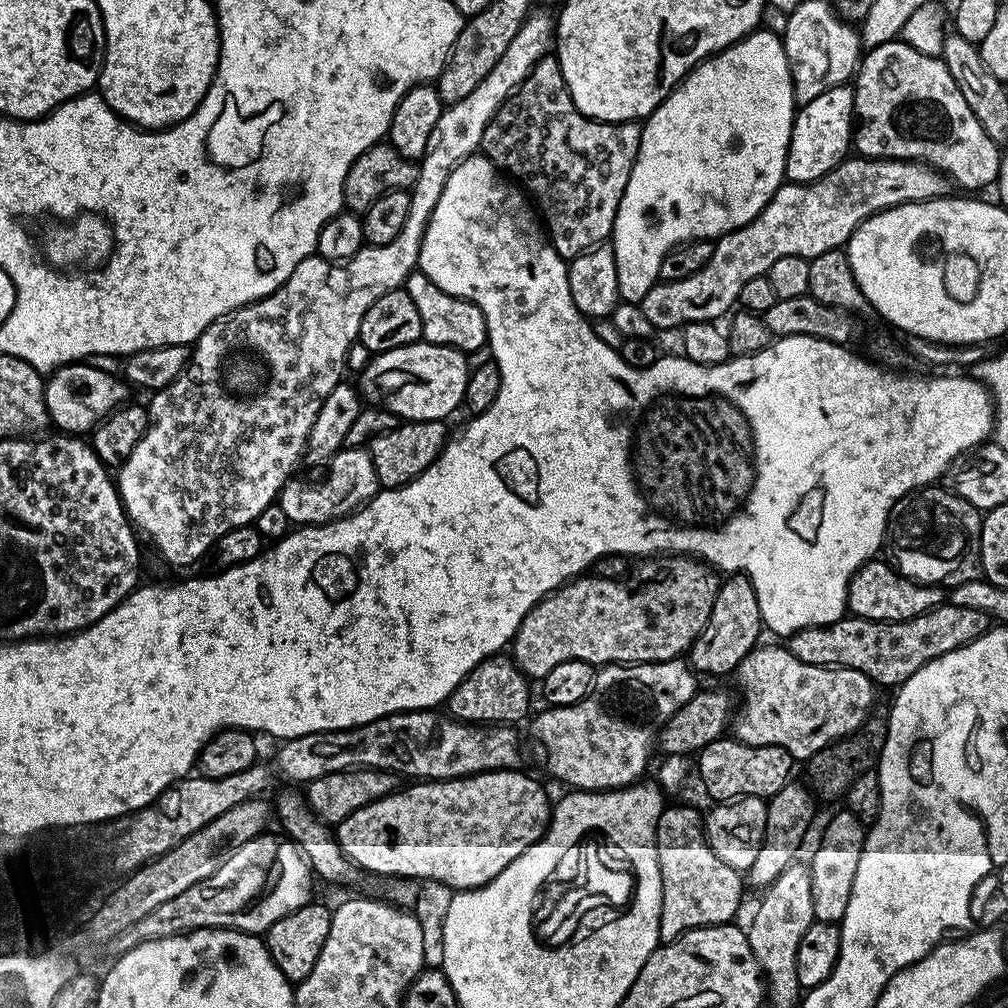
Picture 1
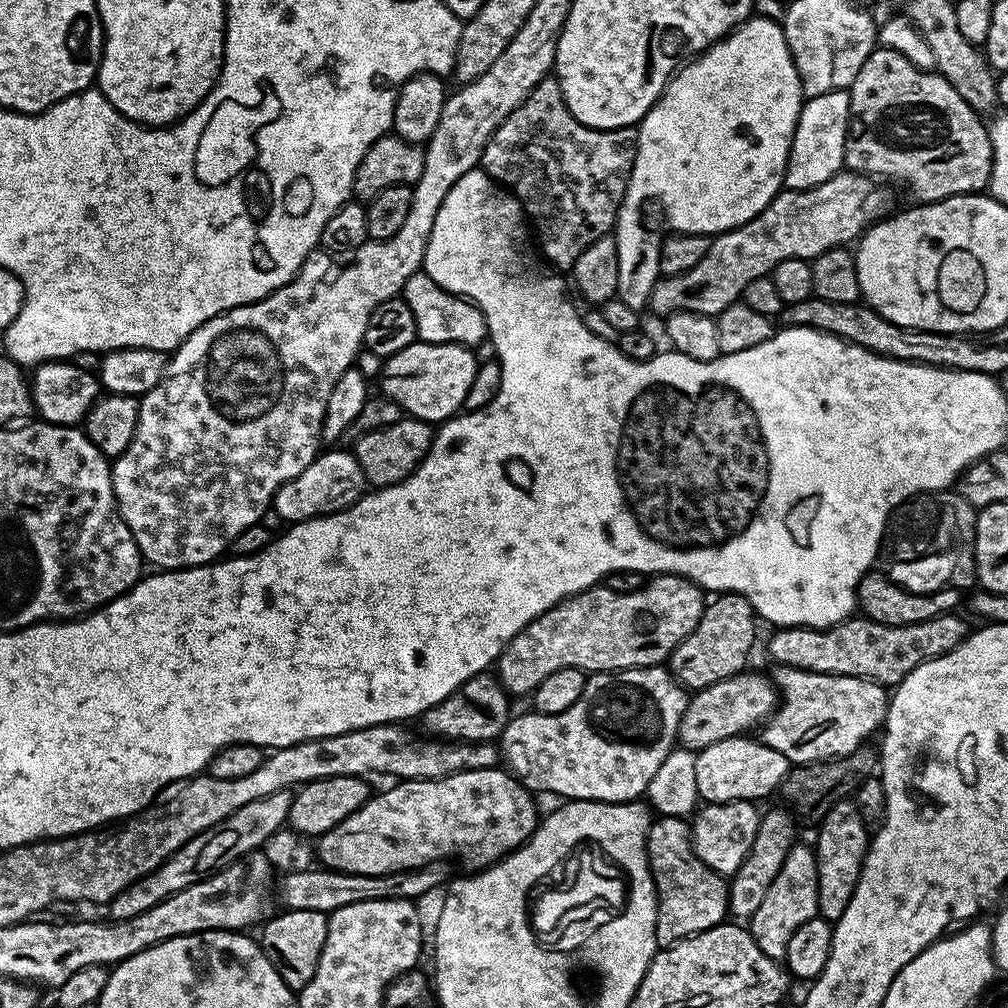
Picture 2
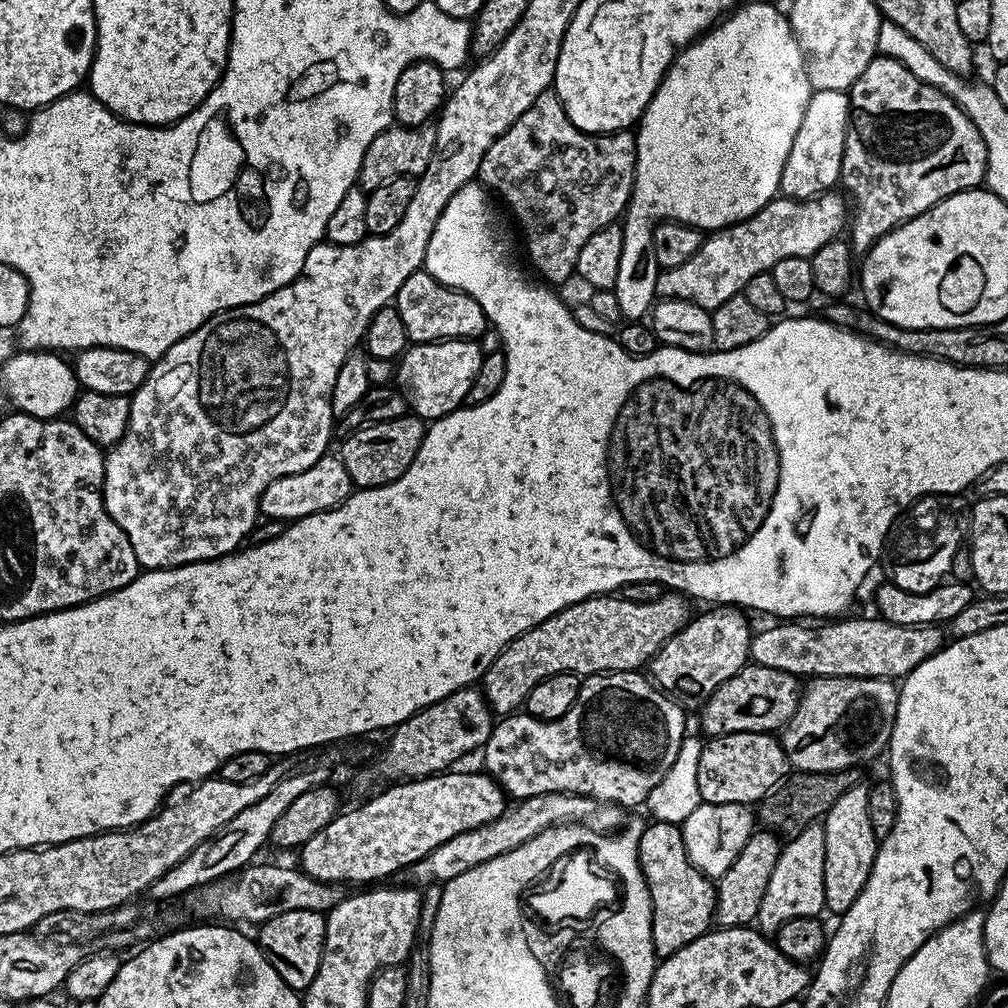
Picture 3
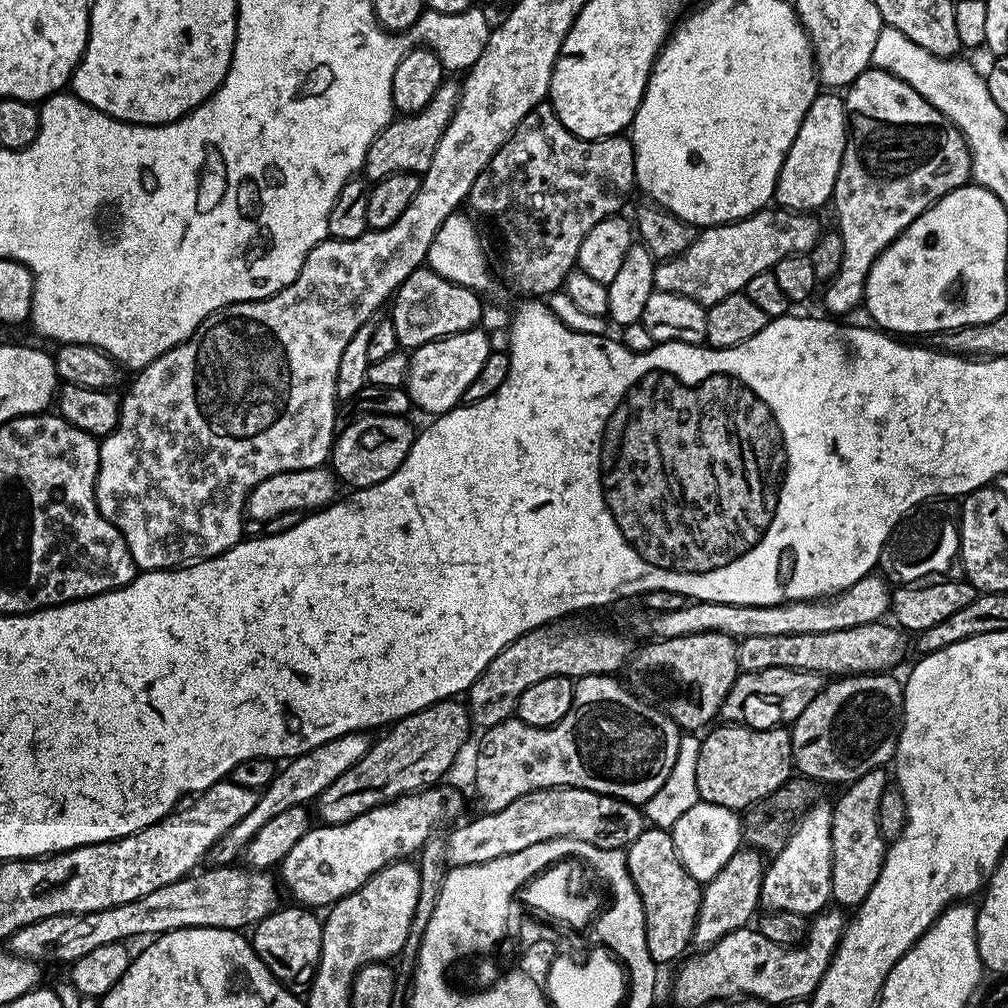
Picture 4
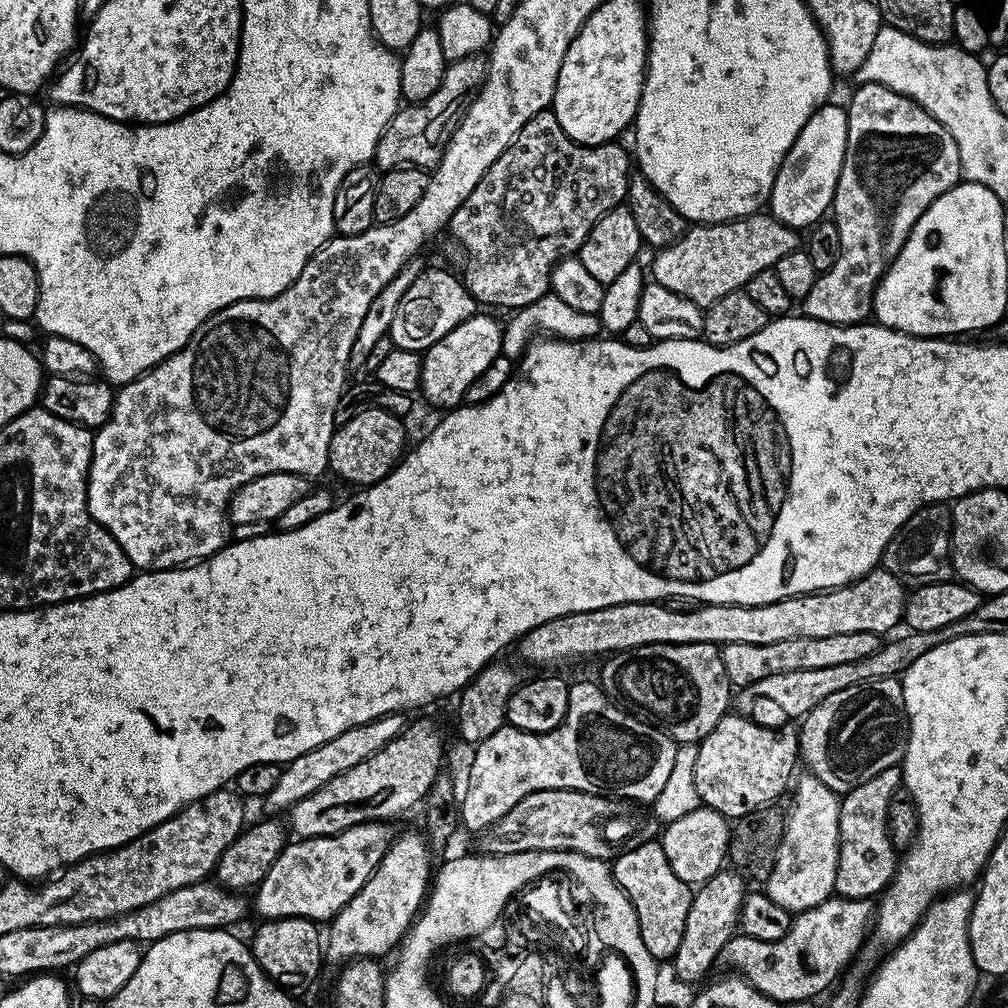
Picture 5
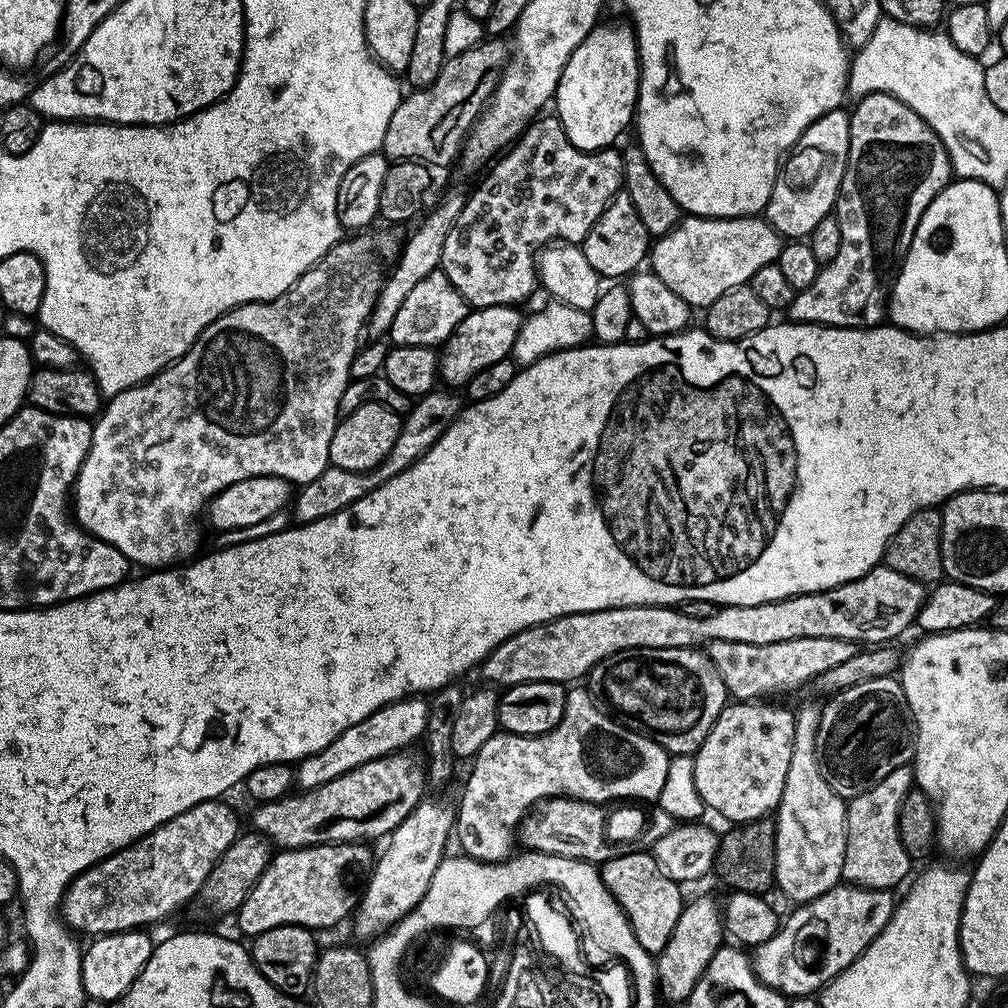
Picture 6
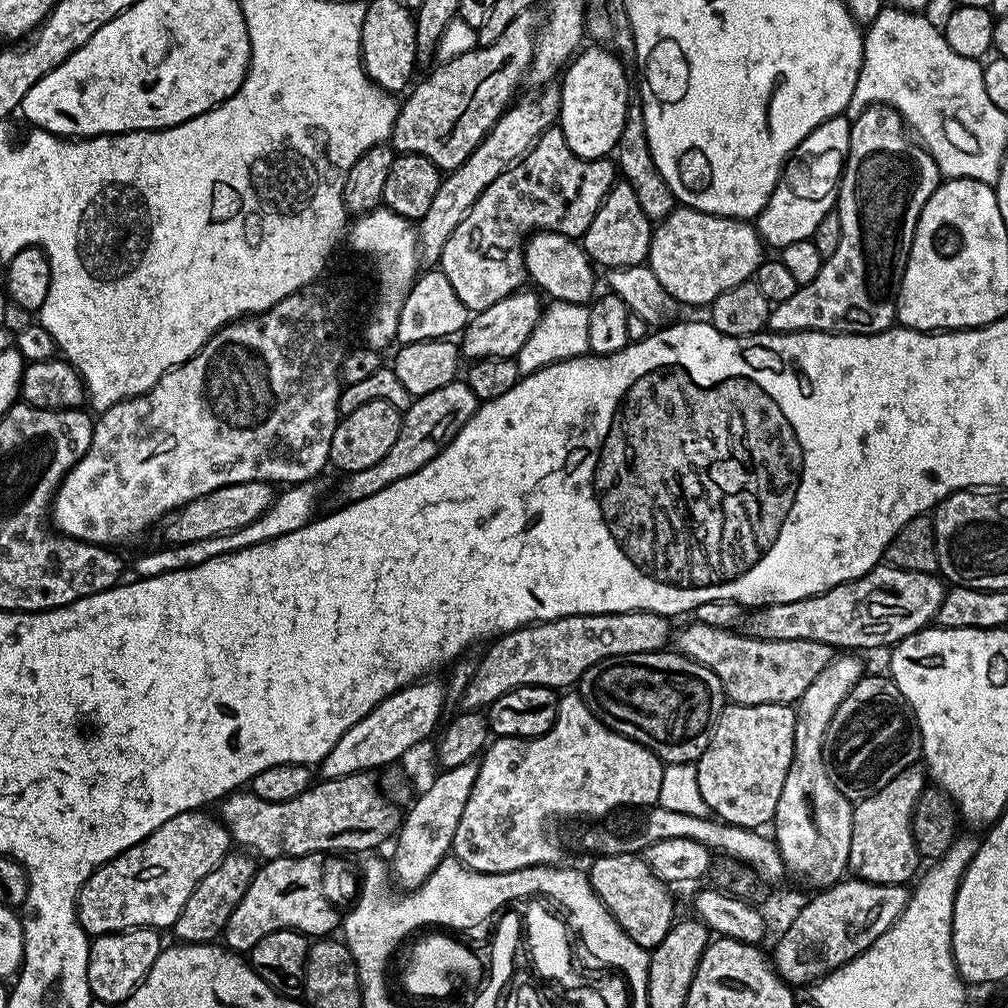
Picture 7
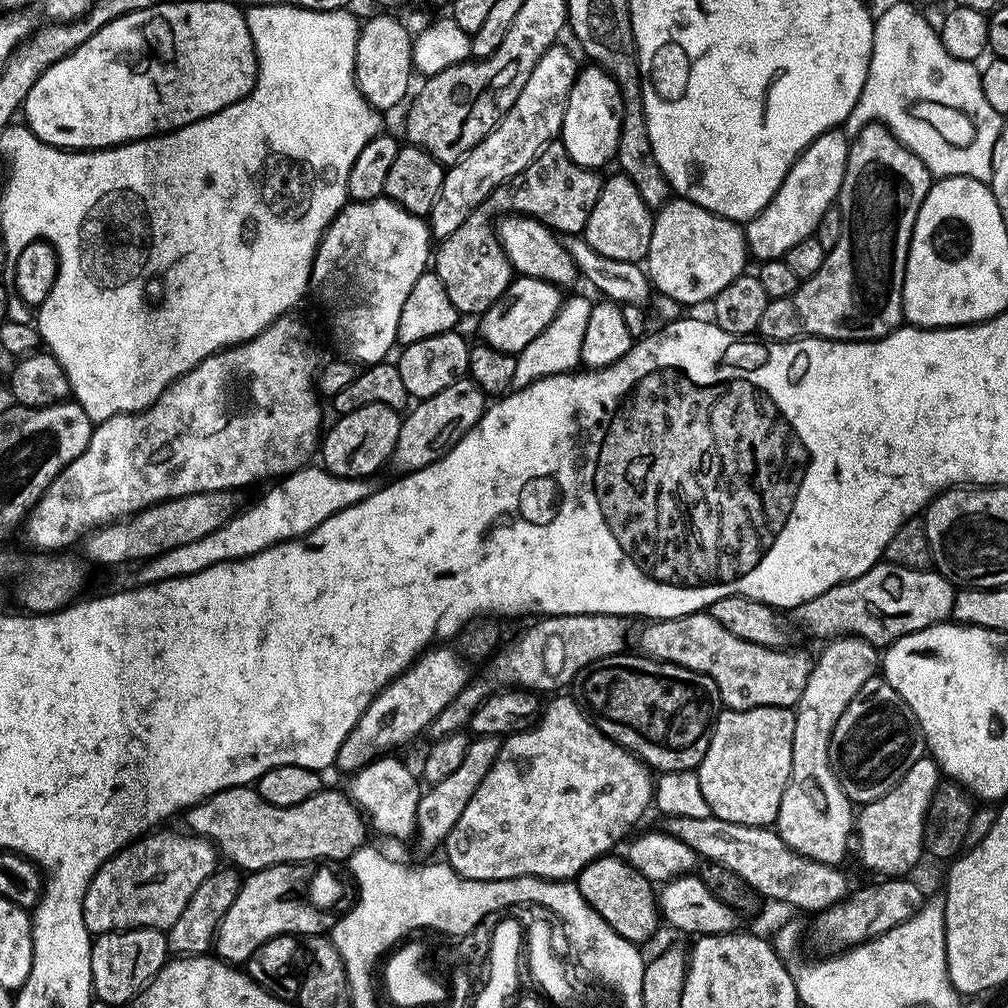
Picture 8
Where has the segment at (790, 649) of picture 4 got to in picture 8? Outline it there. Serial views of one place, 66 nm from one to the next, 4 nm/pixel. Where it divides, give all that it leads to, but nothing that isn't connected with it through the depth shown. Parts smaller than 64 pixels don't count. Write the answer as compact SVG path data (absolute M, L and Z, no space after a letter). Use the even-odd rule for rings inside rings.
M707 611L691 612L673 620L654 620L645 625L640 632L639 651L654 660L686 666L686 670L714 678L725 709L792 708L800 701L802 690L806 690L806 678L810 678L814 663L811 655L746 642L738 634L730 634Z

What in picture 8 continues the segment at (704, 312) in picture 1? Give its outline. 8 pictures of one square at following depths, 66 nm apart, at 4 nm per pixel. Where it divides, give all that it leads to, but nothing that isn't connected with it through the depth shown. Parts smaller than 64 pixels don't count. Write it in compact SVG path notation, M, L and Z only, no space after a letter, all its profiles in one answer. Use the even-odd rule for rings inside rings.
M683 198L669 199L668 203L655 213L650 234L650 250L646 257L646 271L653 289L661 297L674 300L681 306L704 303L707 305L720 291L725 290L726 286L745 274L749 267L747 264L750 264L748 243L744 237L744 229L737 221L727 220L725 216L714 214Z

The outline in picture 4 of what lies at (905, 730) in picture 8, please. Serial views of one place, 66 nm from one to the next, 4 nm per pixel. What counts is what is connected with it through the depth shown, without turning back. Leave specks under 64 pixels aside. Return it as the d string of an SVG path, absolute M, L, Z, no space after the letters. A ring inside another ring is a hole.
M861 674L833 679L825 683L818 698L802 710L802 714L790 725L792 734L792 763L801 777L821 785L853 784L862 774L883 768L896 755L896 743L900 737L900 725L904 723L904 689L901 681L892 674Z

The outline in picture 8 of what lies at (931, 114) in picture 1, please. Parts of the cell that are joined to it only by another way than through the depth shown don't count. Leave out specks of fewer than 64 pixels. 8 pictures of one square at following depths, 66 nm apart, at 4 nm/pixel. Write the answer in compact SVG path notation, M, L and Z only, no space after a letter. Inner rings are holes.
M870 123L849 143L844 181L838 207L842 214L842 238L827 249L818 274L800 281L792 296L769 300L758 329L764 340L795 340L816 336L819 340L877 340L905 323L904 271L918 210L934 177L923 162L884 124Z

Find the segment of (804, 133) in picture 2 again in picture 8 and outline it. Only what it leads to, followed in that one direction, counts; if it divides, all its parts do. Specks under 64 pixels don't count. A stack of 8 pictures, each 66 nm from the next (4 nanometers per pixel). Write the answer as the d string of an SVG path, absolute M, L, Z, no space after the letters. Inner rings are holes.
M843 131L823 132L814 138L814 142L810 142L801 156L796 157L774 198L770 198L770 202L751 222L743 225L748 255L753 261L783 260L786 250L802 242L802 238L815 236L822 214L826 214L826 210L833 207L839 197L848 161L849 143L849 137Z

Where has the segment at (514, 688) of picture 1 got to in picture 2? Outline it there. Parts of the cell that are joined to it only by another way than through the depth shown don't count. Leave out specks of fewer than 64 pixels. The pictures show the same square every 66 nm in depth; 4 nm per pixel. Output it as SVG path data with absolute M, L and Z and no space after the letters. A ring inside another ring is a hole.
M479 672L474 678L465 682L459 692L450 694L442 702L438 702L424 712L422 723L425 730L423 731L445 742L470 744L496 742L504 733L504 727L510 719L508 703L510 697L500 685L499 679L488 672Z

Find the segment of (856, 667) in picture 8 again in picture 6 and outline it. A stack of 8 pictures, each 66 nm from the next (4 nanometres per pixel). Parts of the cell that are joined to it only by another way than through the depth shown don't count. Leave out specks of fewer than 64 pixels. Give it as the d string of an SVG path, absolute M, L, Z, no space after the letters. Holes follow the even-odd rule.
M804 704L796 712L794 750L790 754L790 770L786 770L786 786L782 790L776 822L776 879L775 887L789 896L792 902L805 902L818 898L842 880L842 858L846 854L846 814L848 806L826 782L816 756L816 735L820 725L820 708Z

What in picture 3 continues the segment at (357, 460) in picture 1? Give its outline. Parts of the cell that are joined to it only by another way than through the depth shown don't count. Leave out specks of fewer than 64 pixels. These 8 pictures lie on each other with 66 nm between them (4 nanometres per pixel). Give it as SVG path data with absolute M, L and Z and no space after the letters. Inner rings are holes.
M326 454L306 470L298 474L286 474L270 482L270 486L266 486L266 490L260 495L260 516L285 522L301 520L310 514L338 507L353 491L352 479L339 455Z

